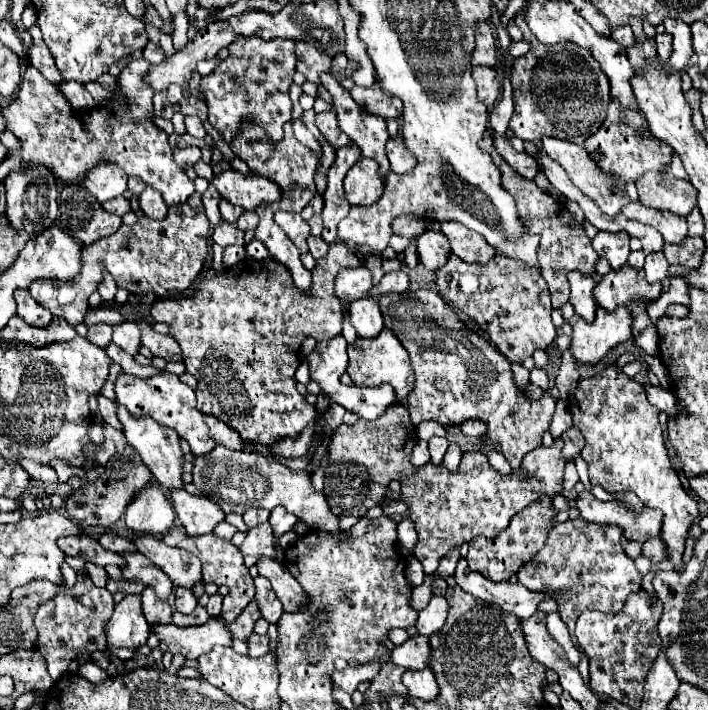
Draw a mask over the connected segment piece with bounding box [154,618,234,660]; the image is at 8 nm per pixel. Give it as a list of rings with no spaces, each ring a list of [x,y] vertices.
[[[210,618],[202,626],[186,626],[178,628],[174,624],[154,626],[154,634],[158,634],[160,642],[168,646],[172,654],[182,654],[188,660],[196,660],[198,656],[210,652],[218,646],[232,646],[234,636],[228,632],[222,618]]]

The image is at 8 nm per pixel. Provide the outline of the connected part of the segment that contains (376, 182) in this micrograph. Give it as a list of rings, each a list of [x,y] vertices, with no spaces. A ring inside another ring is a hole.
[[[360,158],[344,178],[346,198],[354,206],[370,206],[384,192],[384,180],[378,172],[378,162],[370,158]]]

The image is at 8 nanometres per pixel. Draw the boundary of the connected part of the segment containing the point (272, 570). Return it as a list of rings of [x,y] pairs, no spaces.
[[[260,558],[256,566],[258,572],[272,582],[276,596],[284,604],[284,612],[298,612],[308,606],[308,594],[302,590],[298,580],[288,572],[288,568],[282,568],[280,562],[270,558]]]

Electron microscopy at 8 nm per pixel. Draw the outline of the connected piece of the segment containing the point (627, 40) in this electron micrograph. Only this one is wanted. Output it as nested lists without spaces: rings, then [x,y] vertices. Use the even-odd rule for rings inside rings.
[[[618,28],[618,30],[614,30],[614,32],[610,34],[610,38],[616,40],[616,42],[620,42],[622,46],[628,46],[628,48],[634,46],[635,43],[635,37],[630,28]]]

